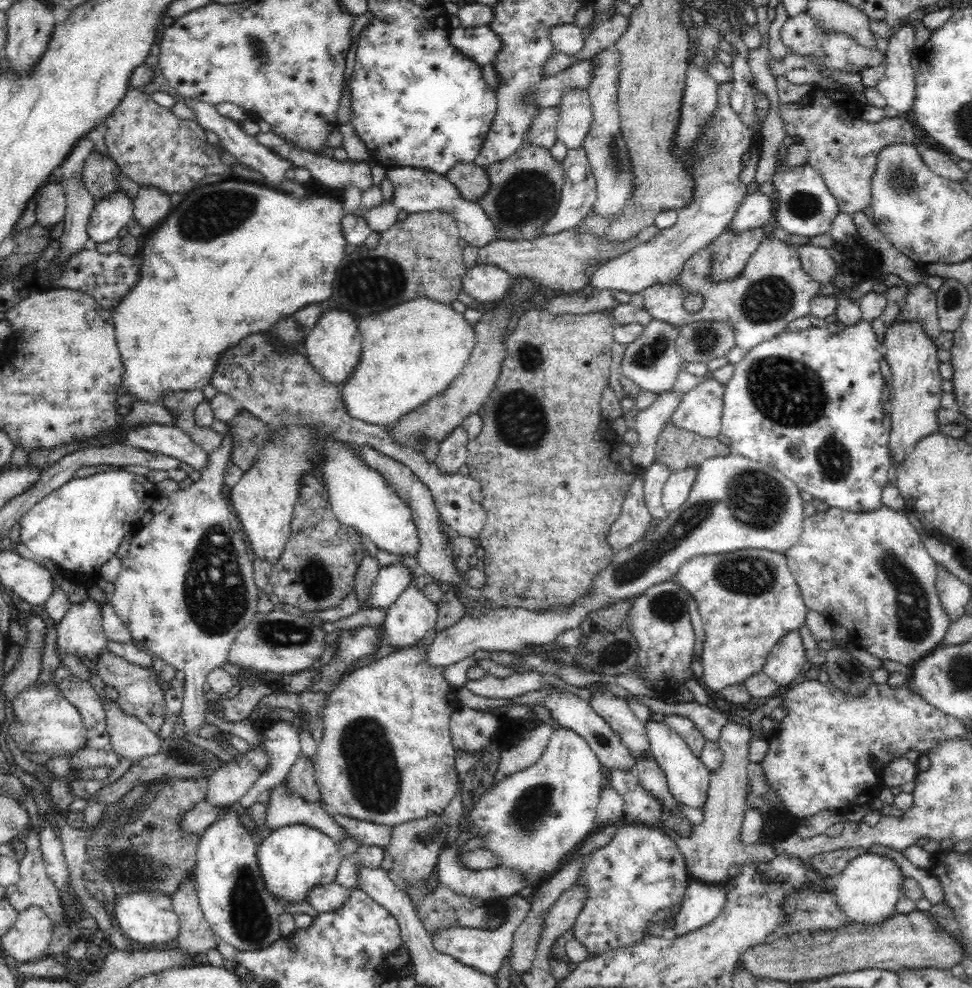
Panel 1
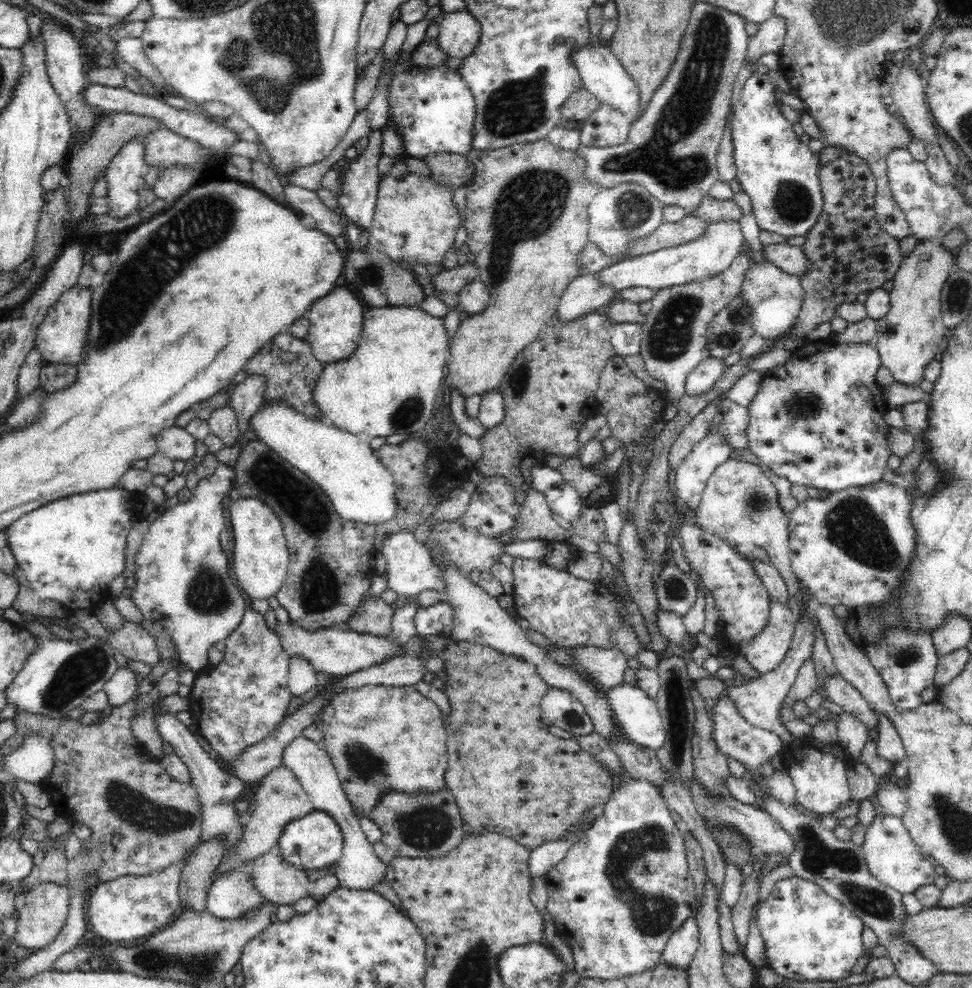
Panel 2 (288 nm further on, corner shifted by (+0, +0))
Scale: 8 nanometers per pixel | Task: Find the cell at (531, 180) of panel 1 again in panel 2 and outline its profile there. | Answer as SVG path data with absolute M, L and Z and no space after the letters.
M548 138L528 144L512 144L502 150L472 148L466 156L474 166L474 176L466 184L466 250L476 258L478 280L488 288L490 304L482 314L464 316L460 320L460 328L450 342L450 376L444 378L444 388L456 388L470 398L500 388L514 360L540 338L540 332L556 316L568 284L586 274L576 260L590 242L588 208L594 196L604 188L586 178L586 160L578 156L578 152L562 150L550 144Z

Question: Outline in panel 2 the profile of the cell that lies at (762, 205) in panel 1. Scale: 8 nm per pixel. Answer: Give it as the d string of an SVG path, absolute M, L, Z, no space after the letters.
M722 222L722 224L710 224L706 234L698 240L692 240L684 246L678 248L668 248L668 250L658 250L652 254L628 258L624 262L616 262L608 268L602 268L596 272L596 278L602 286L612 288L614 292L622 292L628 288L652 288L652 290L662 290L662 288L672 288L672 286L684 286L690 282L702 282L704 278L712 278L728 270L734 262L736 256L742 254L742 230L740 224L736 222Z

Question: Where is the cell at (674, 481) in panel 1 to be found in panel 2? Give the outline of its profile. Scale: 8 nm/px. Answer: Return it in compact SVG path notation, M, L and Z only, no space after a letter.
M710 430L706 438L698 442L688 458L684 458L682 464L676 468L674 494L686 500L692 510L696 510L702 502L702 494L710 476L720 464L732 460L732 450L734 448L728 444L722 432Z

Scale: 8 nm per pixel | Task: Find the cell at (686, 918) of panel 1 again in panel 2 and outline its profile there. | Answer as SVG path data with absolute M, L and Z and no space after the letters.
M688 918L684 926L670 936L666 948L664 948L664 964L670 966L672 970L690 970L694 956L700 946L700 934L698 934L698 924L694 918Z

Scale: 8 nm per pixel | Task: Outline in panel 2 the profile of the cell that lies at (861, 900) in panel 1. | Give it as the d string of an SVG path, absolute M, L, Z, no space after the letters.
M878 814L866 830L862 848L864 848L866 862L868 862L872 876L882 884L892 886L900 894L908 894L908 892L916 894L918 888L934 884L934 878L936 878L934 866L926 860L926 854L916 846L902 818L890 816L890 814Z

